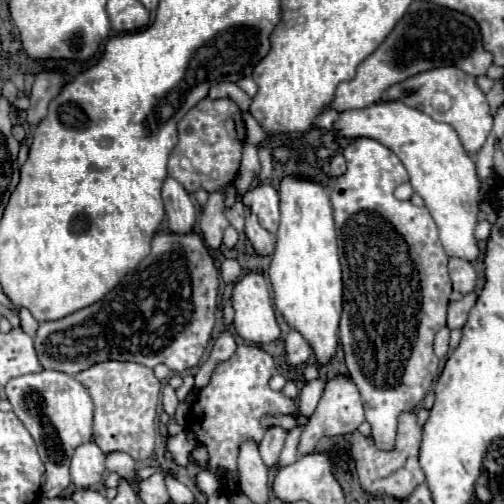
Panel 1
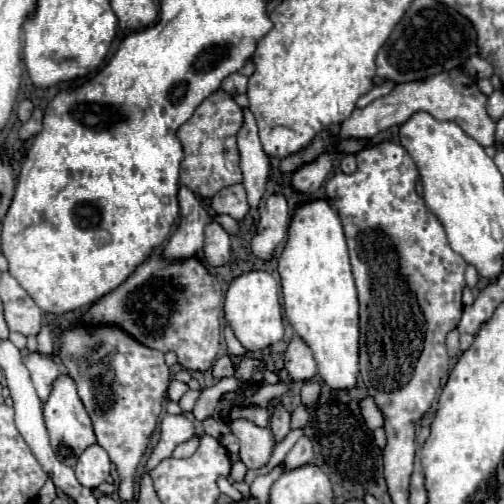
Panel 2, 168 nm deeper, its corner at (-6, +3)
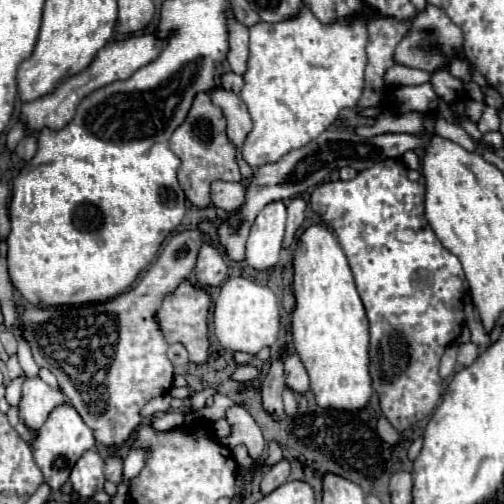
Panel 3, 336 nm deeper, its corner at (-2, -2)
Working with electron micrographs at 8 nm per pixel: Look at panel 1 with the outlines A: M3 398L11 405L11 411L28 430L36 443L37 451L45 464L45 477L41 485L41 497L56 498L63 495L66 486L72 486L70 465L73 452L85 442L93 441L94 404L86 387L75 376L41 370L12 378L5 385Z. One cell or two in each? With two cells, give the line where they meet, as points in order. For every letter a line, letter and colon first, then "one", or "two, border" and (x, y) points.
A: one

